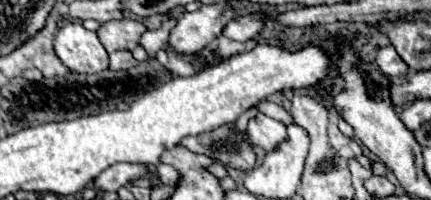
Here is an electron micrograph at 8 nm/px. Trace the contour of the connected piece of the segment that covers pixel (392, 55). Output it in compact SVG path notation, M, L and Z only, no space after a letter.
M390 44L376 48L374 60L386 76L398 76L398 74L404 74L408 70L408 66L400 60L400 56L396 54L396 50Z

